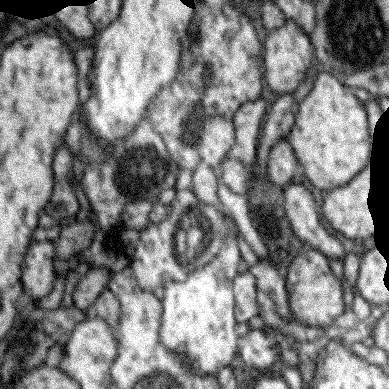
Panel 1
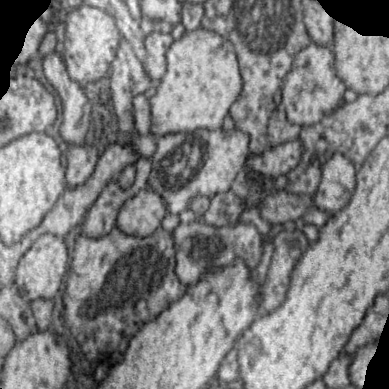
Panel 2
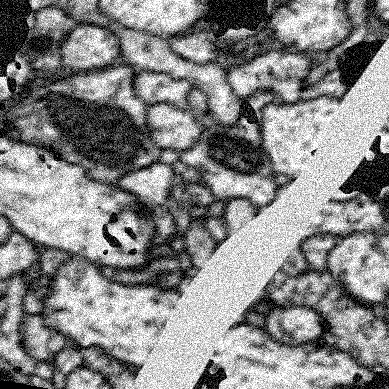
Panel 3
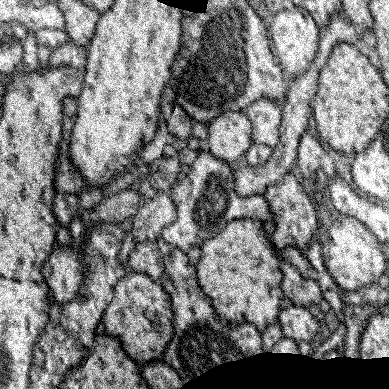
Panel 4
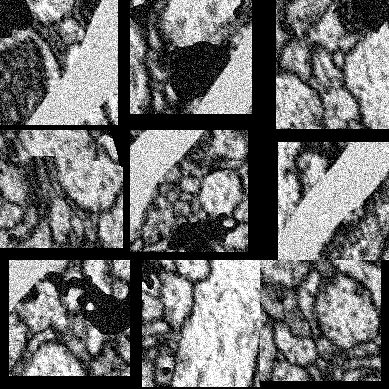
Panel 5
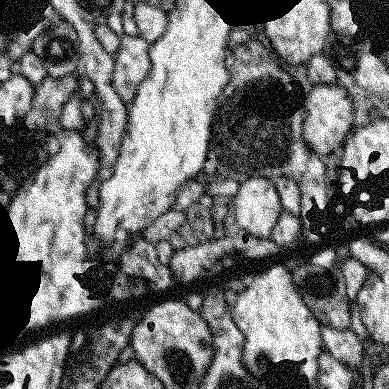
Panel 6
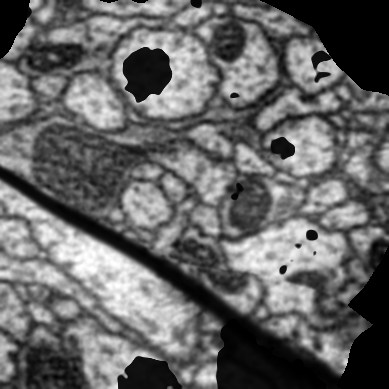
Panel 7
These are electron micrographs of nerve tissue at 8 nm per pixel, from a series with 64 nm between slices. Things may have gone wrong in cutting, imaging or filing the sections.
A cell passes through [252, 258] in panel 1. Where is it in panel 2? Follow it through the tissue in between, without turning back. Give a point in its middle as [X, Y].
[142, 119]

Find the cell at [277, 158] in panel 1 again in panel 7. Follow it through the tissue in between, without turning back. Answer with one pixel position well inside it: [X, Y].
[204, 135]

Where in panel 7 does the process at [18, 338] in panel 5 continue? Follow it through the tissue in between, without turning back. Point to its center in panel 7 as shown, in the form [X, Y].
[89, 95]

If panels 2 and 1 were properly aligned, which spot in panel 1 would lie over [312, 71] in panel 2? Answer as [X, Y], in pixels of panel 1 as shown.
[95, 375]

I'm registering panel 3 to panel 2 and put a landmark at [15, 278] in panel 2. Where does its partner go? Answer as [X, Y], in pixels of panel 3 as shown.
[68, 24]

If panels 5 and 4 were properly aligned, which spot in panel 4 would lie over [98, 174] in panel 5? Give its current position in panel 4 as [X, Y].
[354, 121]

